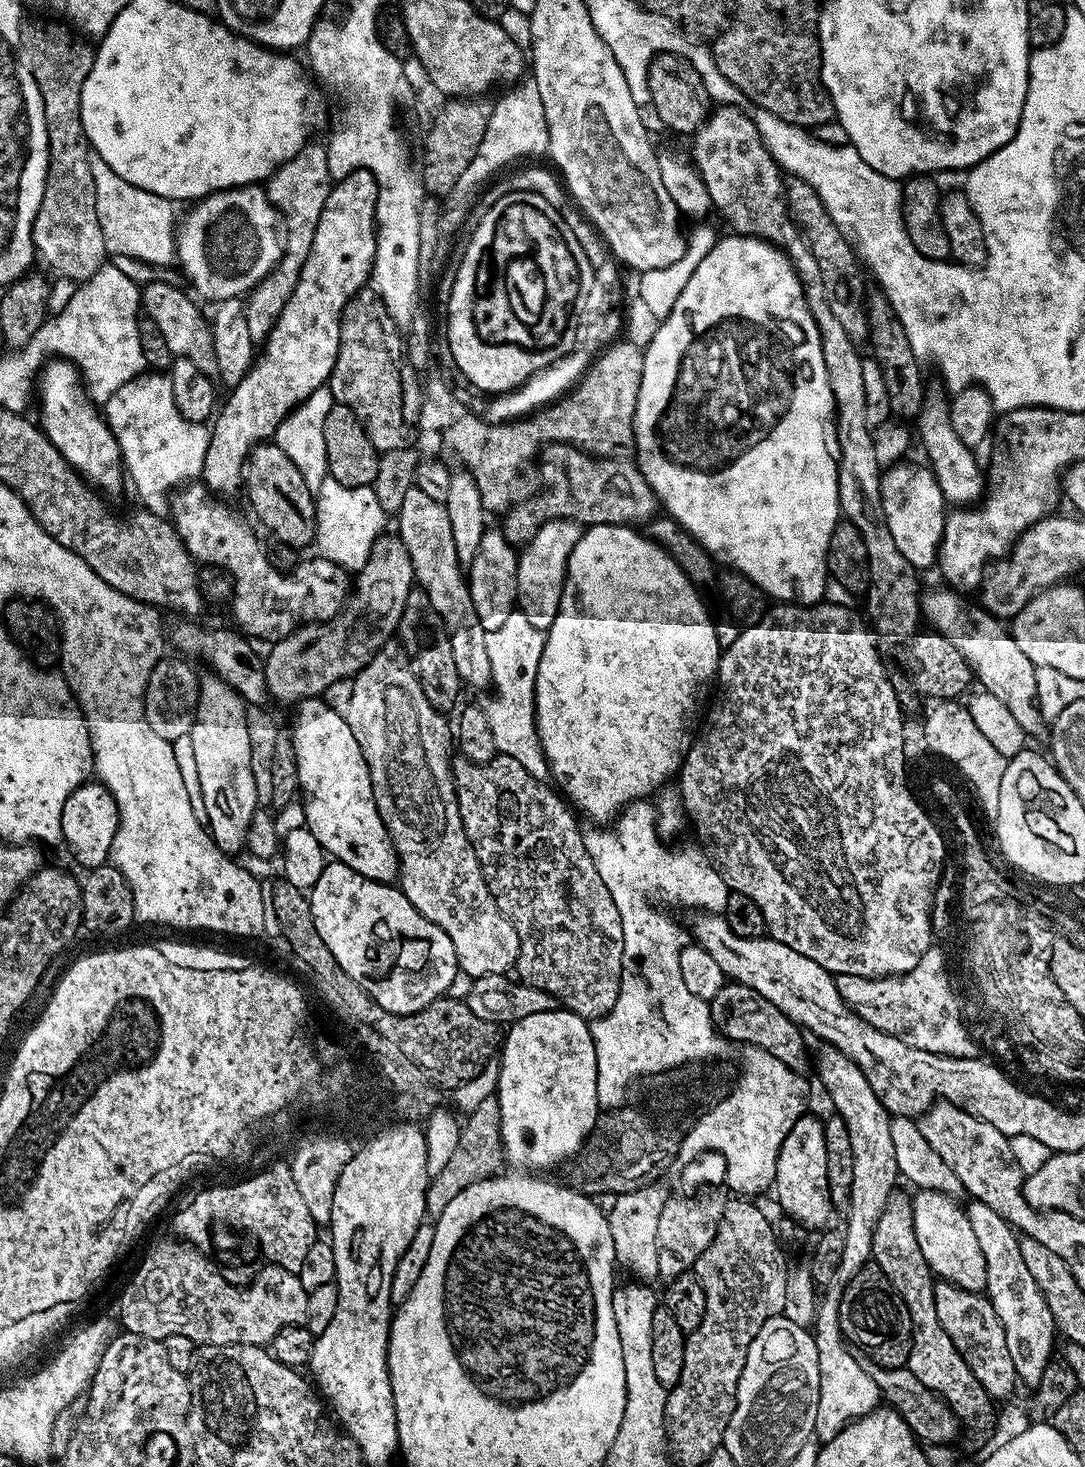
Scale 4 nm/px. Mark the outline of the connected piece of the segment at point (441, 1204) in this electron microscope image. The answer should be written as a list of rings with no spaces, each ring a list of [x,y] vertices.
[[[495,1093],[488,1095],[485,1101],[480,1102],[465,1119],[467,1120],[466,1122],[464,1120],[461,1125],[454,1156],[444,1171],[435,1177],[428,1186],[425,1215],[434,1220],[441,1216],[451,1199],[456,1198],[462,1190],[473,1185],[474,1182],[488,1180],[492,1176],[499,1175],[506,1166],[504,1143],[501,1136],[501,1110],[497,1106]]]

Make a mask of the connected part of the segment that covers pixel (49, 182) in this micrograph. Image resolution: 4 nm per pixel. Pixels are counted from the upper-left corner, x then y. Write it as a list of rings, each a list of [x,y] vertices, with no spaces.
[[[25,19],[20,26],[20,59],[28,67],[30,74],[34,74],[38,94],[42,94],[42,110],[46,118],[48,135],[46,190],[42,194],[42,206],[38,206],[38,214],[32,223],[32,245],[36,248],[37,257],[41,261],[44,259],[56,271],[54,273],[57,277],[83,282],[90,279],[106,262],[104,235],[96,209],[94,178],[90,174],[88,165],[90,145],[80,117],[80,95],[82,86],[92,69],[94,48],[93,45],[83,44],[88,42],[81,39],[67,23],[59,23],[55,24],[52,20]]]

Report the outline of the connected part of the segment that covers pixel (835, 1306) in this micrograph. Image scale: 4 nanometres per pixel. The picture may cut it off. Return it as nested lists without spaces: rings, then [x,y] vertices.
[[[831,1046],[821,1047],[821,1052],[815,1053],[814,1072],[820,1075],[828,1096],[832,1099],[835,1115],[846,1122],[846,1130],[850,1130],[850,1146],[854,1146],[854,1186],[850,1190],[850,1198],[846,1215],[848,1225],[842,1228],[844,1234],[844,1249],[842,1250],[842,1262],[838,1262],[838,1270],[834,1274],[831,1284],[823,1289],[816,1305],[816,1317],[814,1323],[814,1335],[818,1346],[818,1374],[820,1375],[820,1389],[818,1390],[818,1418],[816,1419],[815,1439],[821,1445],[829,1444],[847,1424],[852,1424],[858,1417],[870,1414],[881,1403],[880,1388],[874,1382],[871,1371],[863,1368],[855,1360],[853,1349],[846,1343],[840,1329],[840,1299],[844,1293],[844,1287],[872,1260],[872,1235],[878,1218],[882,1218],[882,1210],[888,1204],[888,1199],[893,1196],[892,1188],[898,1181],[898,1171],[895,1162],[894,1143],[890,1136],[890,1113],[884,1109],[878,1094],[870,1090],[870,1082],[866,1082],[866,1074],[846,1054]]]

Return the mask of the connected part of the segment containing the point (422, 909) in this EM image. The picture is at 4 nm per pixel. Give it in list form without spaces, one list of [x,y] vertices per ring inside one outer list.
[[[399,642],[384,644],[380,647],[379,652],[376,653],[376,657],[361,672],[356,673],[353,679],[353,693],[350,699],[350,706],[344,712],[343,718],[350,726],[350,730],[354,730],[354,738],[358,738],[358,746],[362,750],[362,758],[366,762],[368,773],[370,774],[372,793],[374,794],[374,802],[378,806],[378,814],[390,834],[397,856],[400,857],[400,870],[398,873],[398,887],[400,891],[406,894],[406,898],[410,898],[412,905],[426,919],[434,922],[434,926],[438,926],[448,935],[450,942],[454,942],[456,963],[459,971],[475,978],[478,976],[489,976],[490,974],[505,974],[509,970],[515,969],[516,959],[520,953],[518,930],[512,925],[512,921],[502,914],[502,910],[498,910],[498,906],[488,889],[488,884],[484,881],[484,871],[481,870],[478,858],[474,854],[474,846],[462,826],[462,814],[460,813],[458,798],[456,797],[456,784],[452,781],[452,761],[454,756],[453,725],[452,728],[448,725],[449,717],[445,713],[438,711],[434,706],[430,706],[430,702],[426,698],[426,694],[422,690],[422,686],[418,682],[412,666],[408,662],[408,655],[404,653],[404,647]]]

